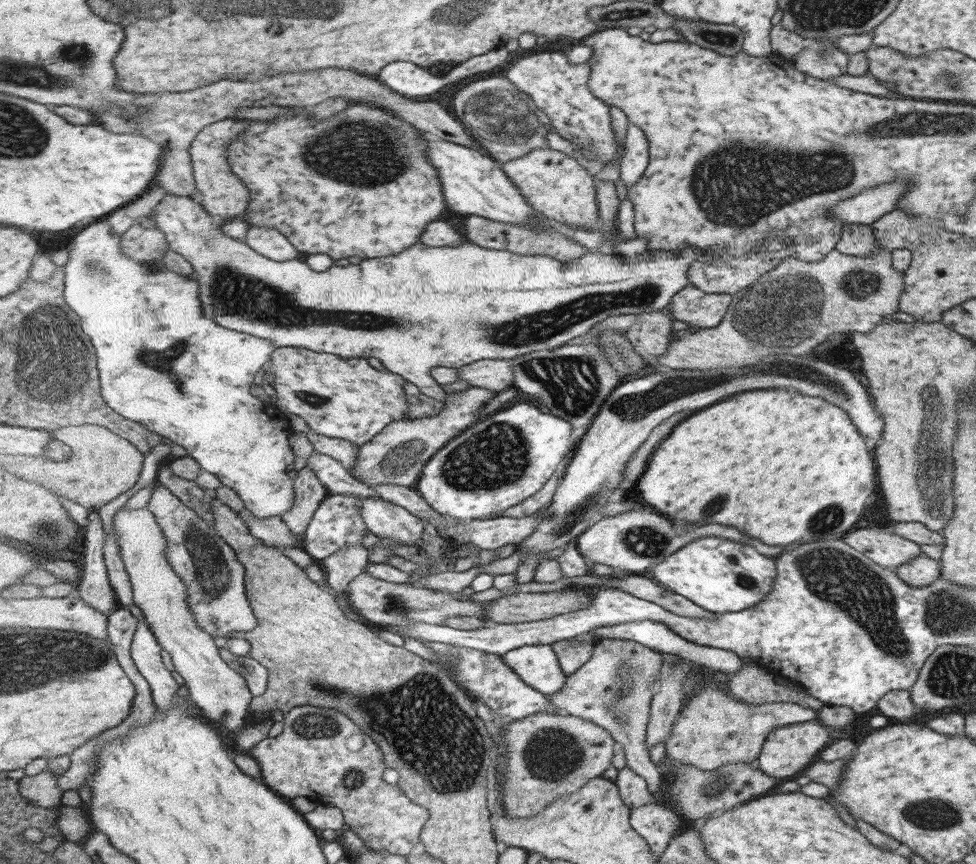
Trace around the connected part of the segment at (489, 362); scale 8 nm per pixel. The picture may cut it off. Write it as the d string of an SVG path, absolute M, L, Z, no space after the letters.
M483 359L459 368L460 380L469 382L473 387L501 392L514 384L512 364L512 359Z

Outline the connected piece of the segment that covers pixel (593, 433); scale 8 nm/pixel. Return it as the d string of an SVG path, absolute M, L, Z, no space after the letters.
M769 355L751 366L739 369L717 368L715 372L671 369L623 382L607 397L586 436L580 442L572 463L564 474L563 482L559 485L553 502L547 509L553 516L547 517L536 531L533 531L533 534L517 544L516 550L508 557L481 566L481 571L490 573L493 577L503 576L503 574L516 575L522 563L522 556L517 551L520 547L522 552L542 554L542 559L536 568L535 581L553 583L565 579L559 560L548 557L548 552L561 548L565 544L571 544L574 539L602 519L601 511L610 502L611 492L621 489L629 459L651 437L653 429L678 412L711 406L731 394L763 388L779 388L779 386L795 388L805 396L823 398L829 404L847 412L849 420L853 422L853 426L857 426L859 434L863 436L867 450L879 446L883 421L875 410L870 395L849 370L841 370L817 360L811 360L811 368L803 364L797 366L789 358L791 355Z

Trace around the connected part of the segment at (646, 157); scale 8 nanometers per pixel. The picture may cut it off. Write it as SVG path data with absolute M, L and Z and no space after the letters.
M632 122L628 125L626 149L624 150L624 157L622 158L621 178L619 179L626 182L626 187L629 192L630 188L643 176L643 172L645 172L648 167L650 161L650 144L648 138L645 136L645 132L643 132L641 128Z

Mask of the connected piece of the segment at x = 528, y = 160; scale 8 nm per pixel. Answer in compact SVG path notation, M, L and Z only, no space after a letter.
M550 147L538 148L521 158L501 164L501 167L521 194L526 196L528 203L555 223L587 230L598 228L600 208L595 177L567 153Z

